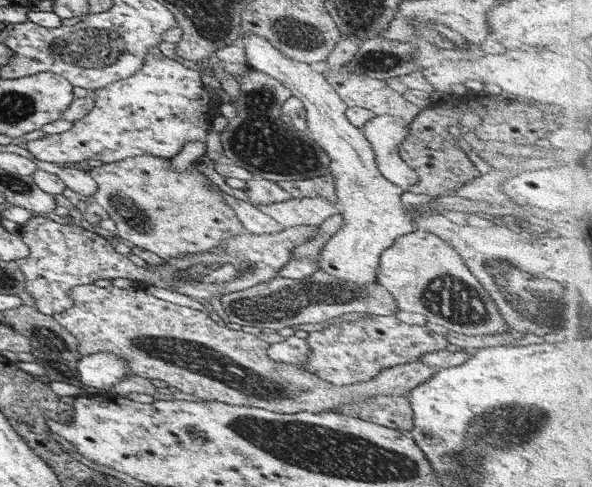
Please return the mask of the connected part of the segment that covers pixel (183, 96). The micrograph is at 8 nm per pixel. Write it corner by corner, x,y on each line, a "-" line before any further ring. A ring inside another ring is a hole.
150,51
145,55
141,68
132,75
92,91
94,105
83,118
76,120
69,130
25,141
26,150
37,160
55,164
79,162
87,158
110,163
142,154
152,154
170,160
186,142
205,143
209,120
217,115
215,111
220,104
211,100
206,87
201,83
203,78
204,72
198,68
189,69
169,56
165,57
157,51

